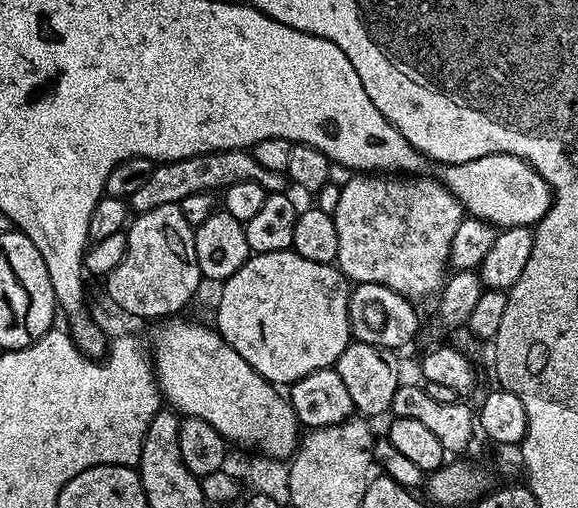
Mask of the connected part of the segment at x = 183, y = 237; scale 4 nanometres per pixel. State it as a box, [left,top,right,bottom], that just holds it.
[104,204,204,320]

